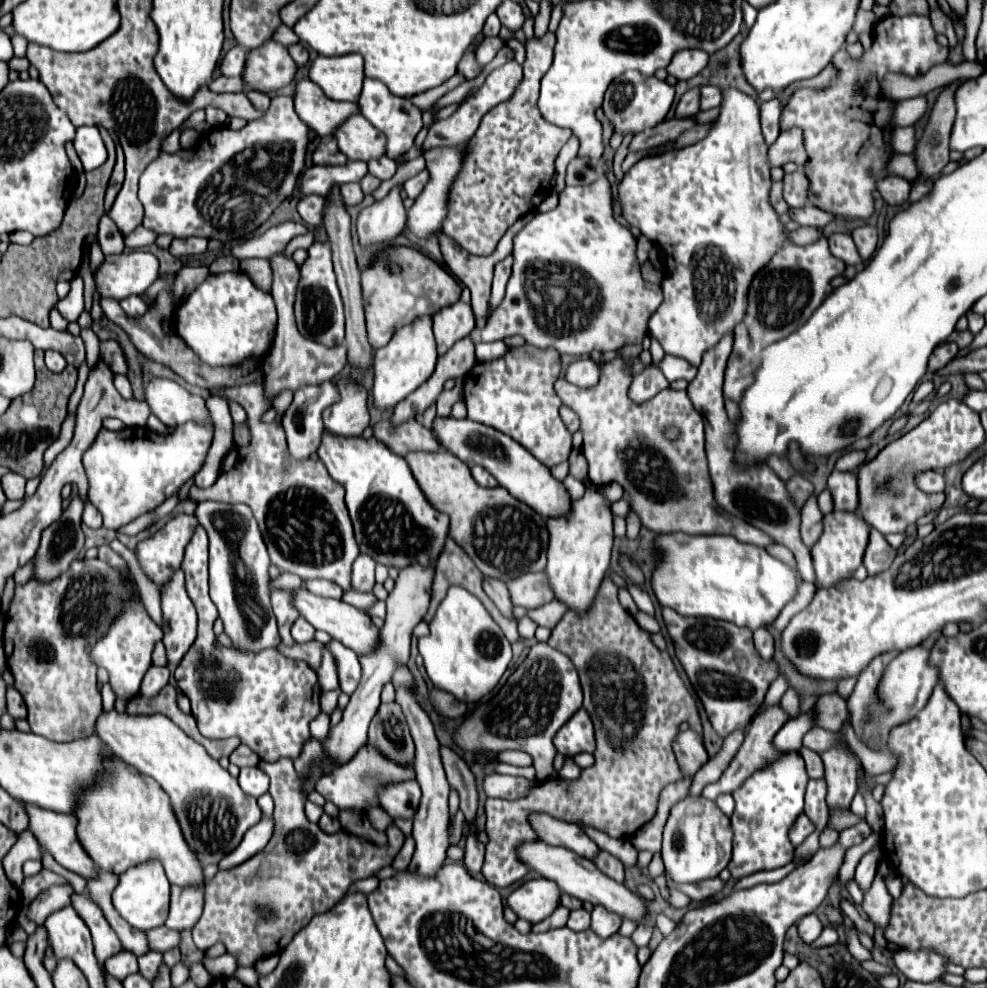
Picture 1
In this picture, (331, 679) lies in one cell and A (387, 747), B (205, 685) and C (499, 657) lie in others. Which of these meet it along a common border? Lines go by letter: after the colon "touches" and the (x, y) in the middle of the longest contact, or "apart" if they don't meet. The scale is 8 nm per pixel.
A: apart
B: touches (318, 681)
C: apart

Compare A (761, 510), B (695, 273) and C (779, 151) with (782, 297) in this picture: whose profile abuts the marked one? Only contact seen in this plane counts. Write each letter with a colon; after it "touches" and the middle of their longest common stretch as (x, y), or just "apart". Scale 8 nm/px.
A: touches (726, 364)
B: touches (752, 279)
C: apart

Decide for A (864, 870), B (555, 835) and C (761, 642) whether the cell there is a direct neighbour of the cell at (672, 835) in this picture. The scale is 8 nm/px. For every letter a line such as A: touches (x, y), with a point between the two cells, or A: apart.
A: apart
B: apart
C: apart

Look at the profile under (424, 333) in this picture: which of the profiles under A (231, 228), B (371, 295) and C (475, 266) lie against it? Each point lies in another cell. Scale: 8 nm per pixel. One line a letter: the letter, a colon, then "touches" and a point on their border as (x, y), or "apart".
A: apart
B: touches (402, 327)
C: apart

